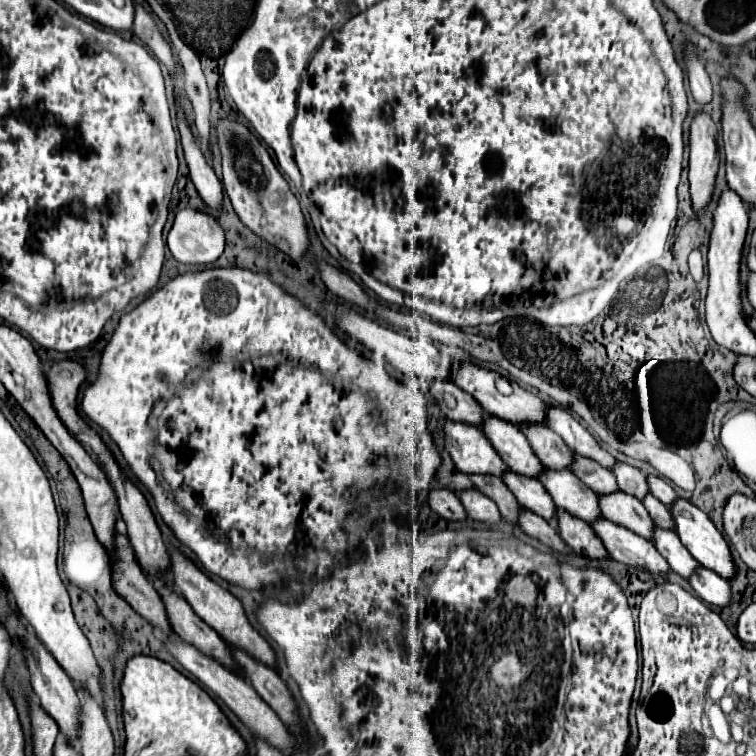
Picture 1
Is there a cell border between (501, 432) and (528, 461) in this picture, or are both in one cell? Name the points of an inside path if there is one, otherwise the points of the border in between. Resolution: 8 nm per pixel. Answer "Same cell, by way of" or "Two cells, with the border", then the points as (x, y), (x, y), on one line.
Same cell, by way of (519, 442)

